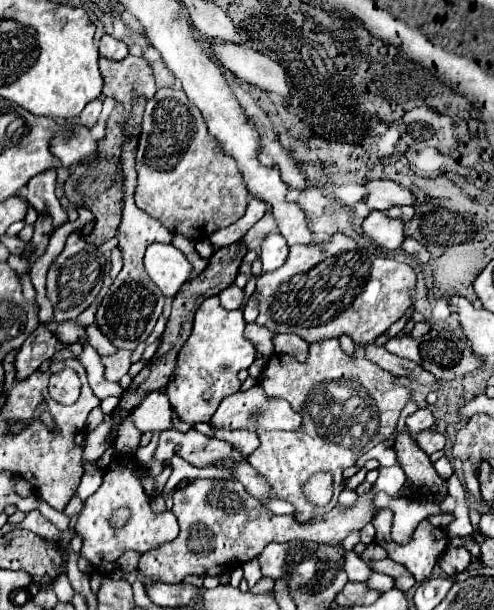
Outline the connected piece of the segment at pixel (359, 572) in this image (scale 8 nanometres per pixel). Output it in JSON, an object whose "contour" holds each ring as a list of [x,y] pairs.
{"contour":[[[347,551],[345,555],[343,555],[343,559],[345,559],[345,573],[347,573],[349,581],[365,581],[369,575],[371,575],[371,567],[367,567],[353,551]]]}

